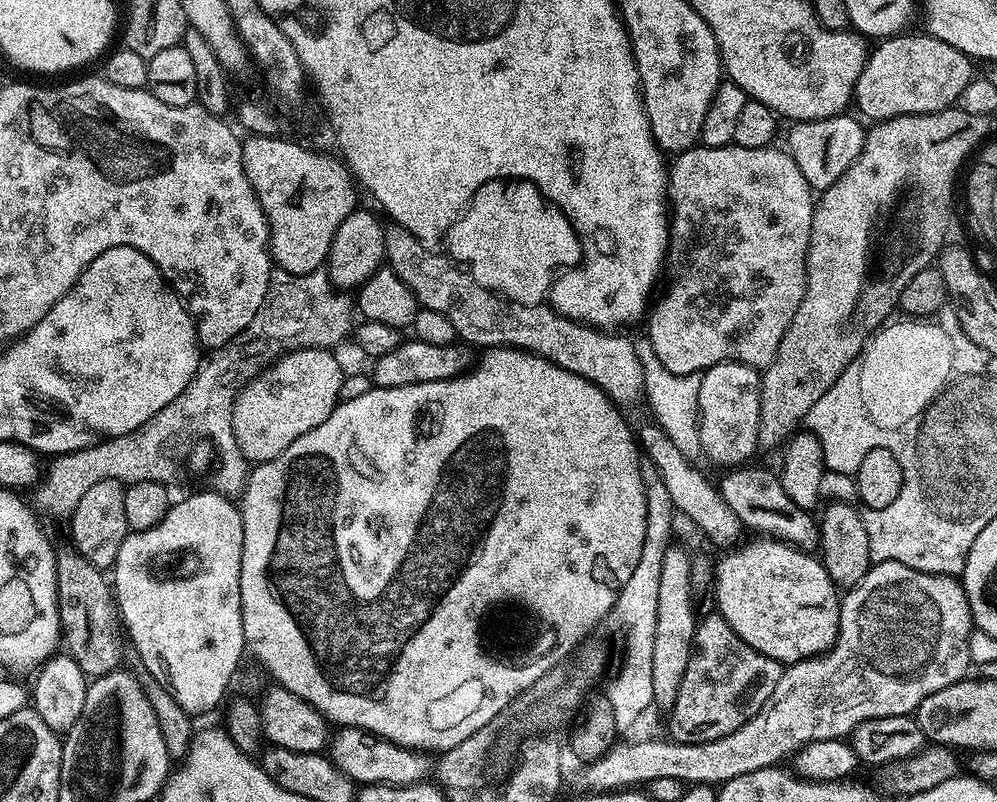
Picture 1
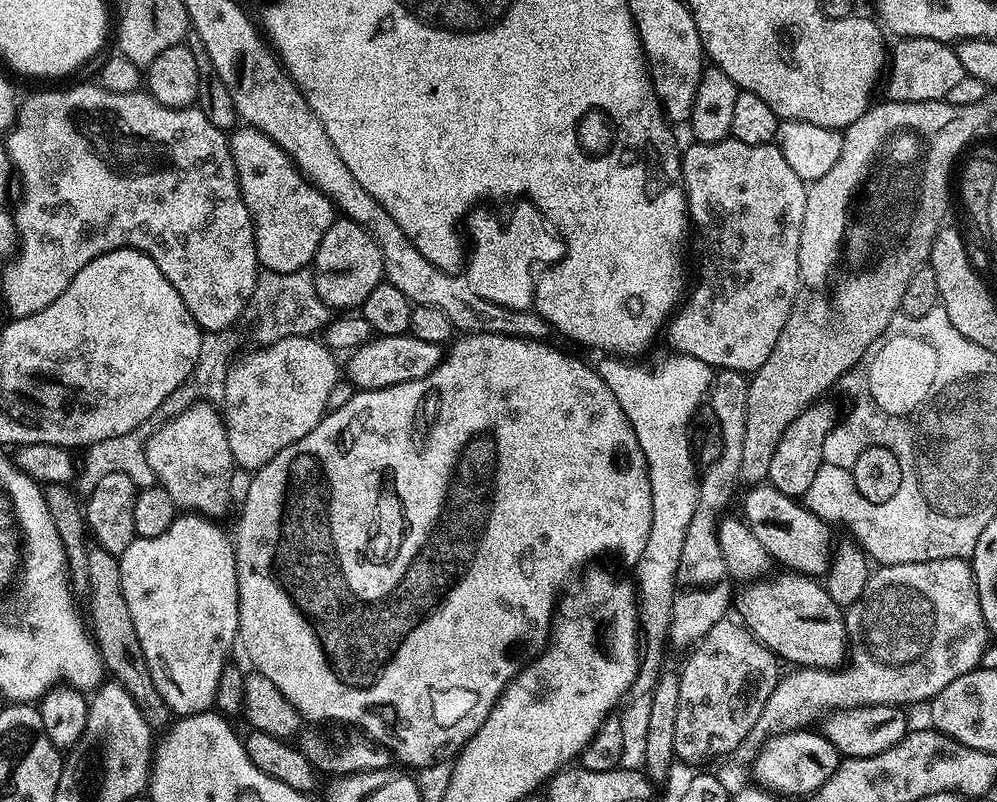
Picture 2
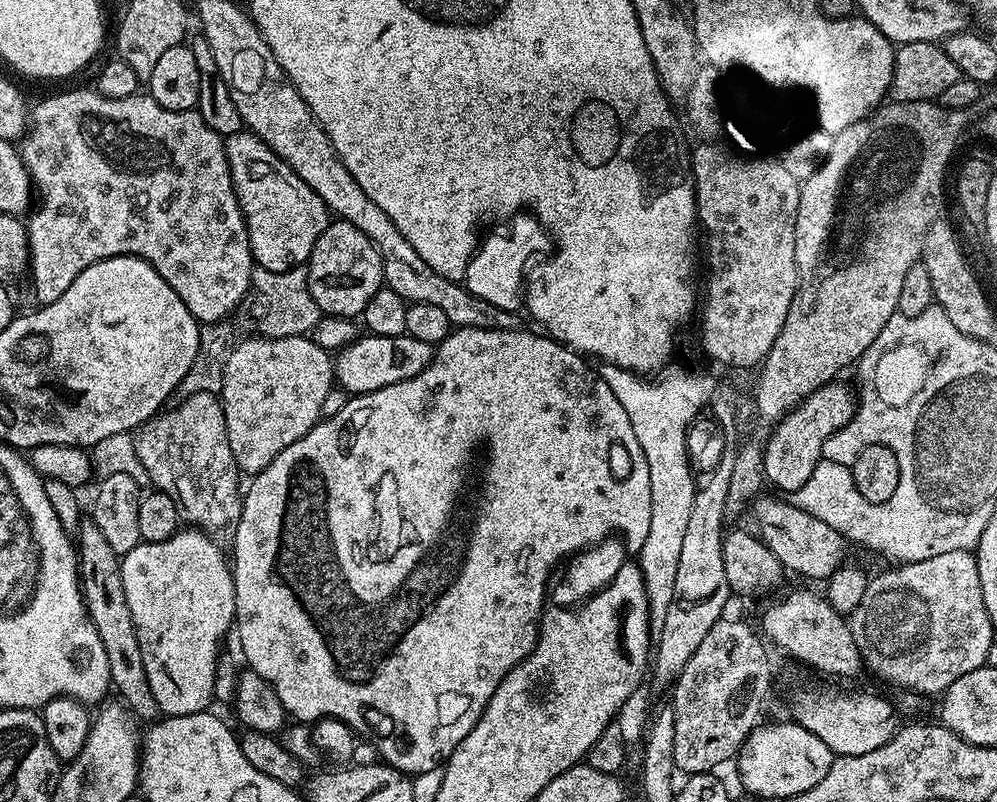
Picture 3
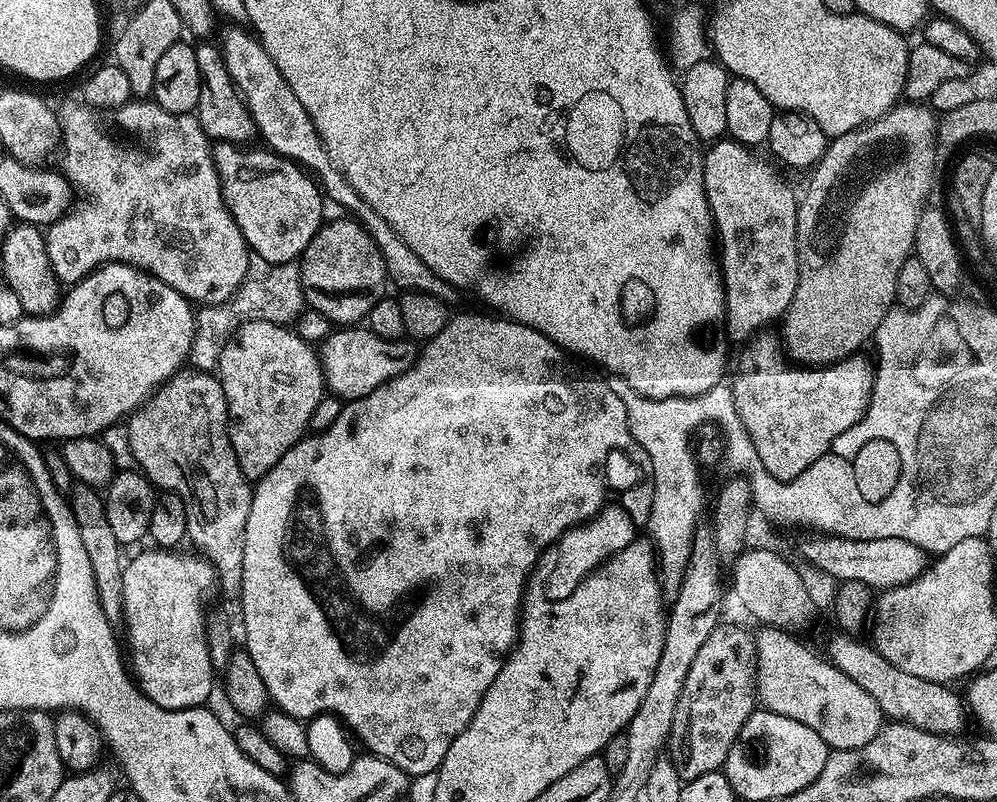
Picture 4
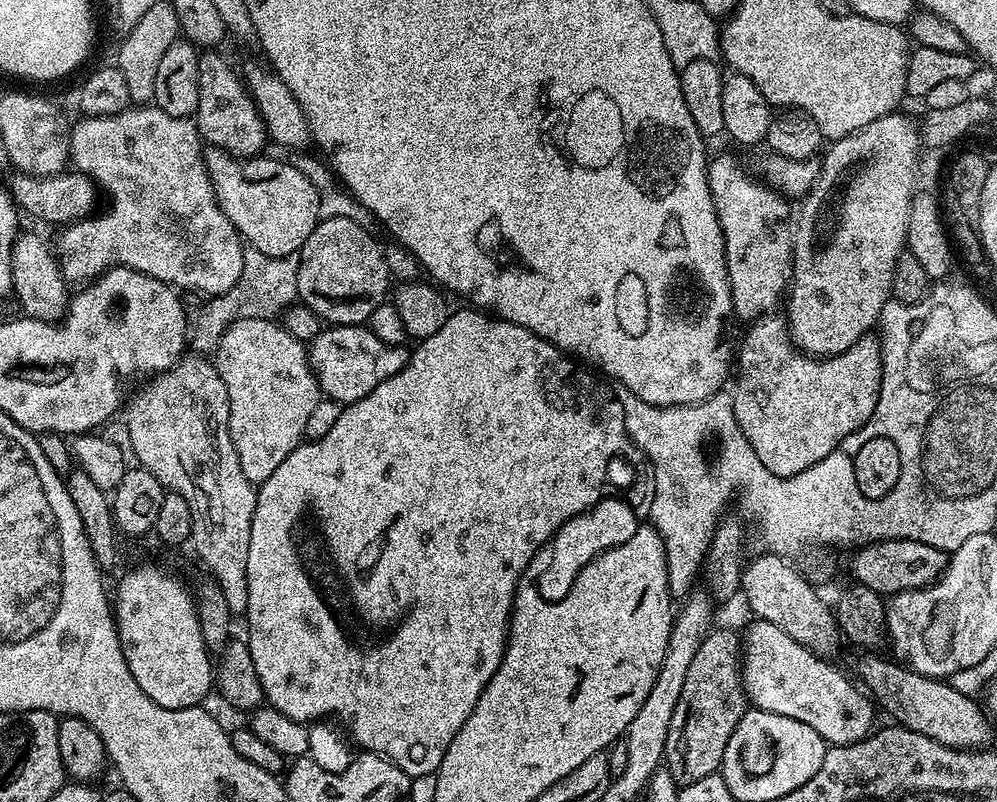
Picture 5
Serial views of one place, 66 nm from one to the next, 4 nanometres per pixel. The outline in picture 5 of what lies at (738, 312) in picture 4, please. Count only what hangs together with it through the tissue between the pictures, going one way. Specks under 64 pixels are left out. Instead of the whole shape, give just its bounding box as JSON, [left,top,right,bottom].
[708,155,794,322]

